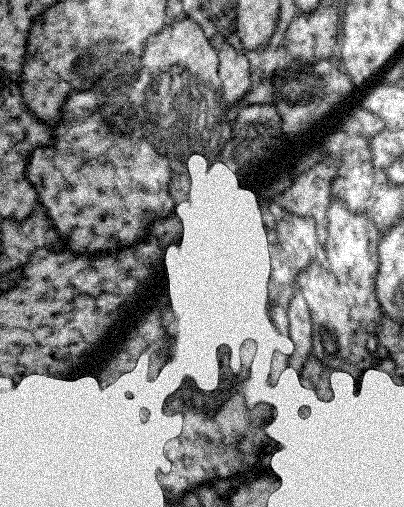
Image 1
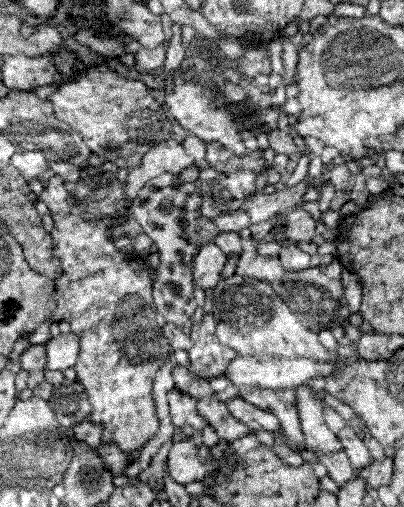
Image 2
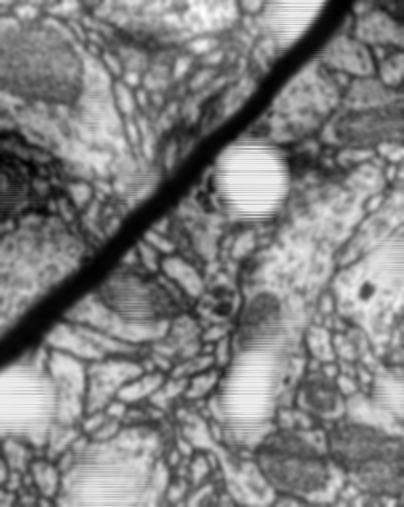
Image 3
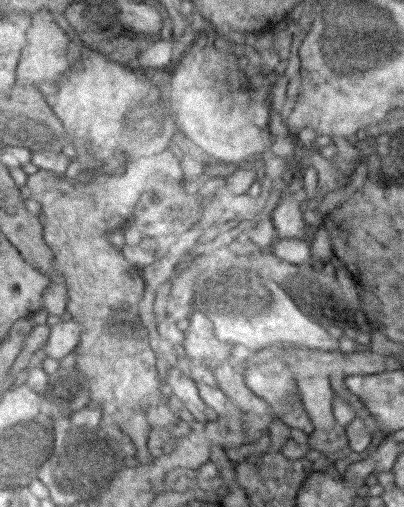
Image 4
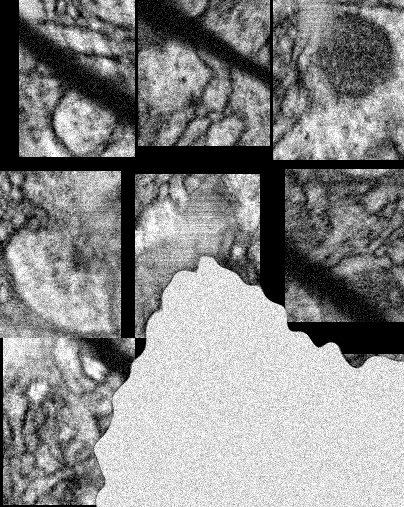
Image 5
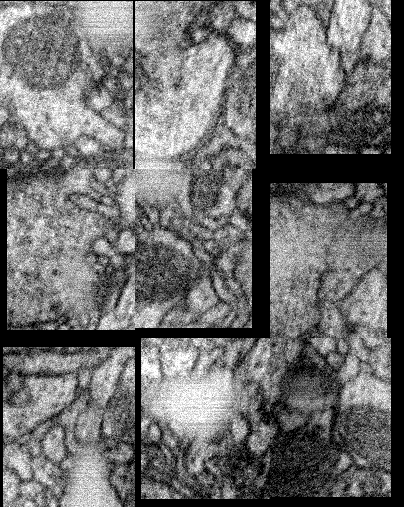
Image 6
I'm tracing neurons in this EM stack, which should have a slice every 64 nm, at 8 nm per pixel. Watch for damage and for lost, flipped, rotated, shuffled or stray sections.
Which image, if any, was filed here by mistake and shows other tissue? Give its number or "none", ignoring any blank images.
1

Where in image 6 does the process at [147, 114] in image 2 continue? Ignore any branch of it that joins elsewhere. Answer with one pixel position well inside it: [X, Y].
[303, 66]

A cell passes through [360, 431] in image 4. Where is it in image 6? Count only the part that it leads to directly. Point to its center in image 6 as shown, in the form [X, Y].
[52, 443]

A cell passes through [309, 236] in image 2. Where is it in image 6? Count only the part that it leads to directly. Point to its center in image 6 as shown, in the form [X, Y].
[131, 200]

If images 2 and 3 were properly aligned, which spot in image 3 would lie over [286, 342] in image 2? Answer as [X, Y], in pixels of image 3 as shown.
[76, 314]

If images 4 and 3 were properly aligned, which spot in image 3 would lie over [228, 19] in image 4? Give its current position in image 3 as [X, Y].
[205, 29]

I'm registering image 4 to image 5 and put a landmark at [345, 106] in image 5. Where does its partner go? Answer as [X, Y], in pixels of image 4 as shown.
[349, 79]

